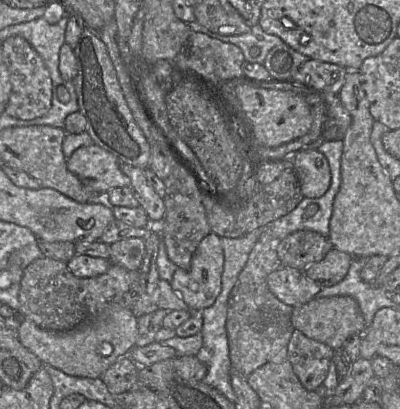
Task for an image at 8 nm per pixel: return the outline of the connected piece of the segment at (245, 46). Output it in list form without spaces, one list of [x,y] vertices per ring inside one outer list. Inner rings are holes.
[[[197,21],[189,23],[189,26],[192,32],[201,32],[209,37],[236,45],[242,50],[245,61],[249,63],[263,64],[269,51],[283,42],[279,37],[264,32],[259,24],[252,26],[248,33],[236,36],[224,36],[214,33]],[[253,46],[259,48],[259,55],[251,55],[250,49]]]

